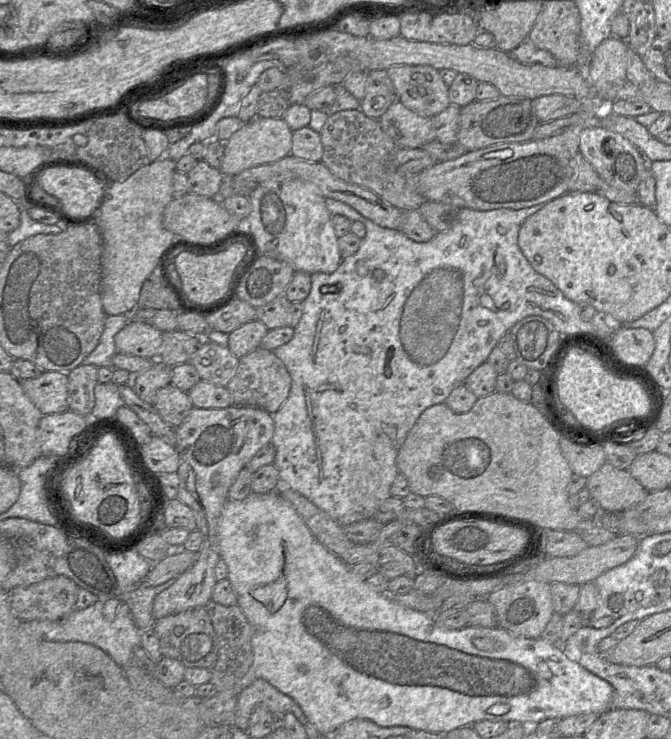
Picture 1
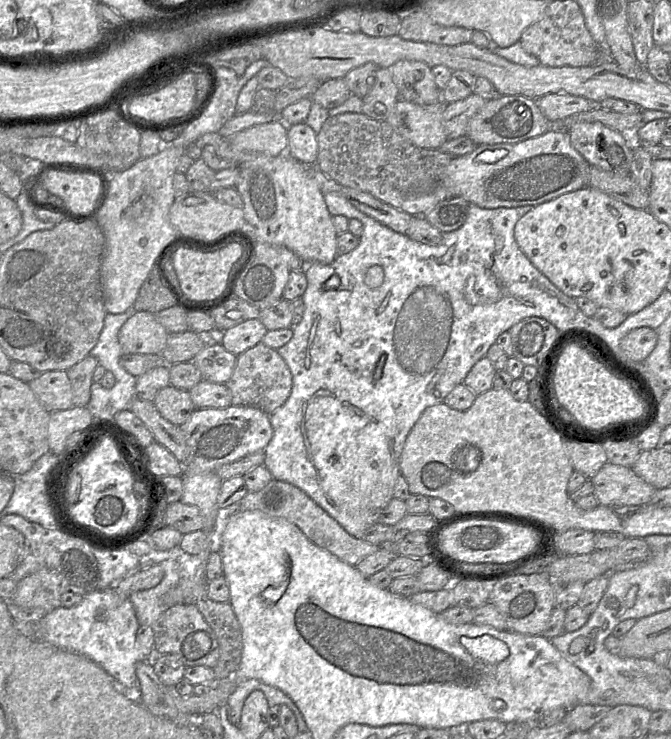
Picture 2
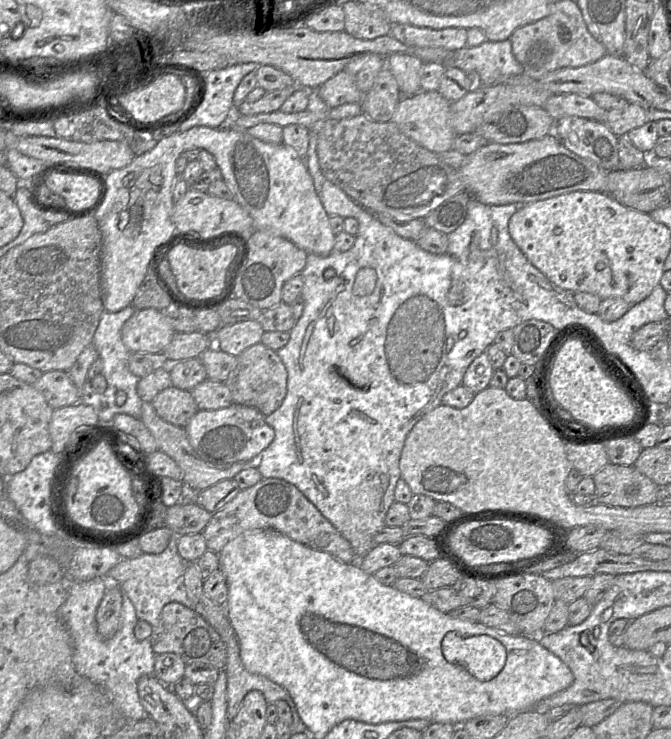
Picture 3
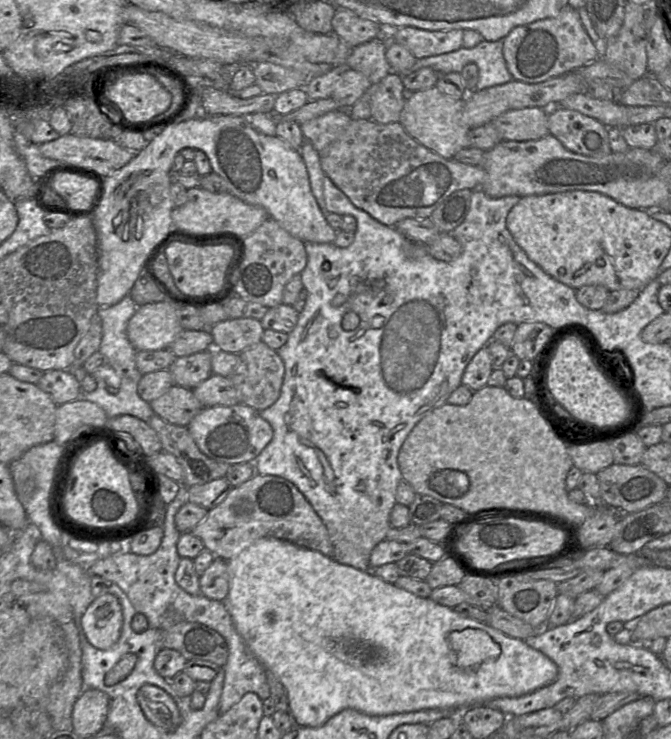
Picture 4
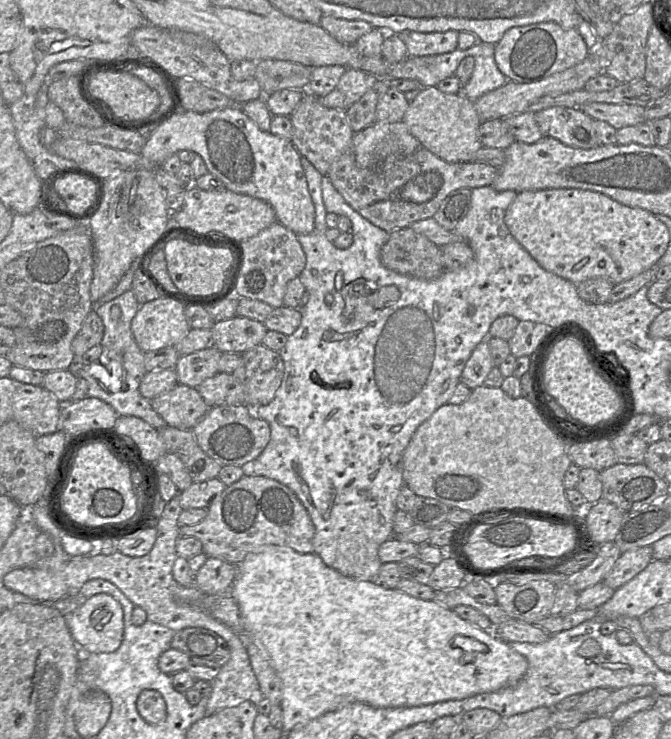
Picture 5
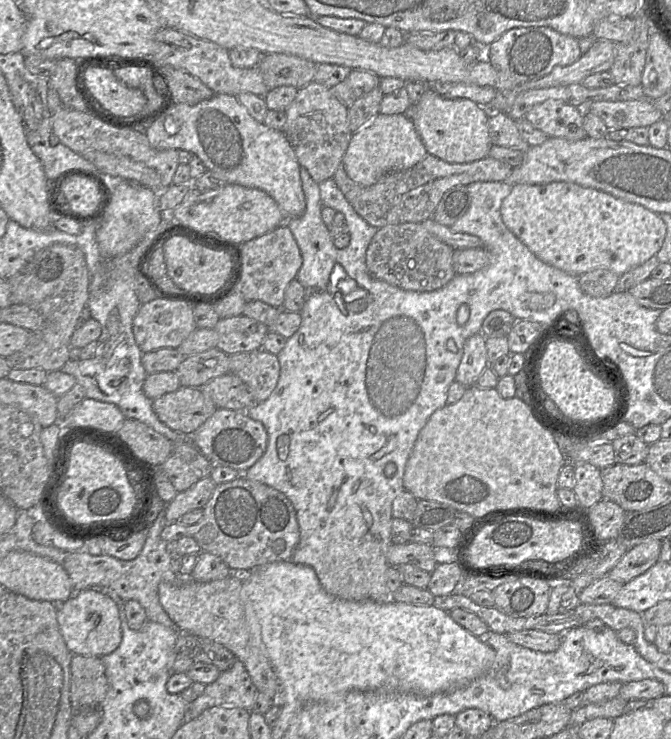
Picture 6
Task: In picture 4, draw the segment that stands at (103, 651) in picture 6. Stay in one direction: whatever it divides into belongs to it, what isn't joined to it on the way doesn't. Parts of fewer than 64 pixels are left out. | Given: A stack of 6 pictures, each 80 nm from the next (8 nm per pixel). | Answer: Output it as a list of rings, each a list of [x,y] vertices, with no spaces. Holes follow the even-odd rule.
[[[109,593],[95,598],[80,623],[83,634],[92,646],[100,650],[110,649],[118,641],[123,624],[118,598]]]

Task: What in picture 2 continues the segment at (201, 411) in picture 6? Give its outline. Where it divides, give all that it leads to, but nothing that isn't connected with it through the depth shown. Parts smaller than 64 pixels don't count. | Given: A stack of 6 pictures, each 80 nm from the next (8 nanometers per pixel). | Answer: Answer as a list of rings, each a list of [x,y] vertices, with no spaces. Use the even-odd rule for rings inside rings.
[[[171,385],[158,391],[153,404],[164,419],[179,427],[186,423],[196,410],[189,391]]]

